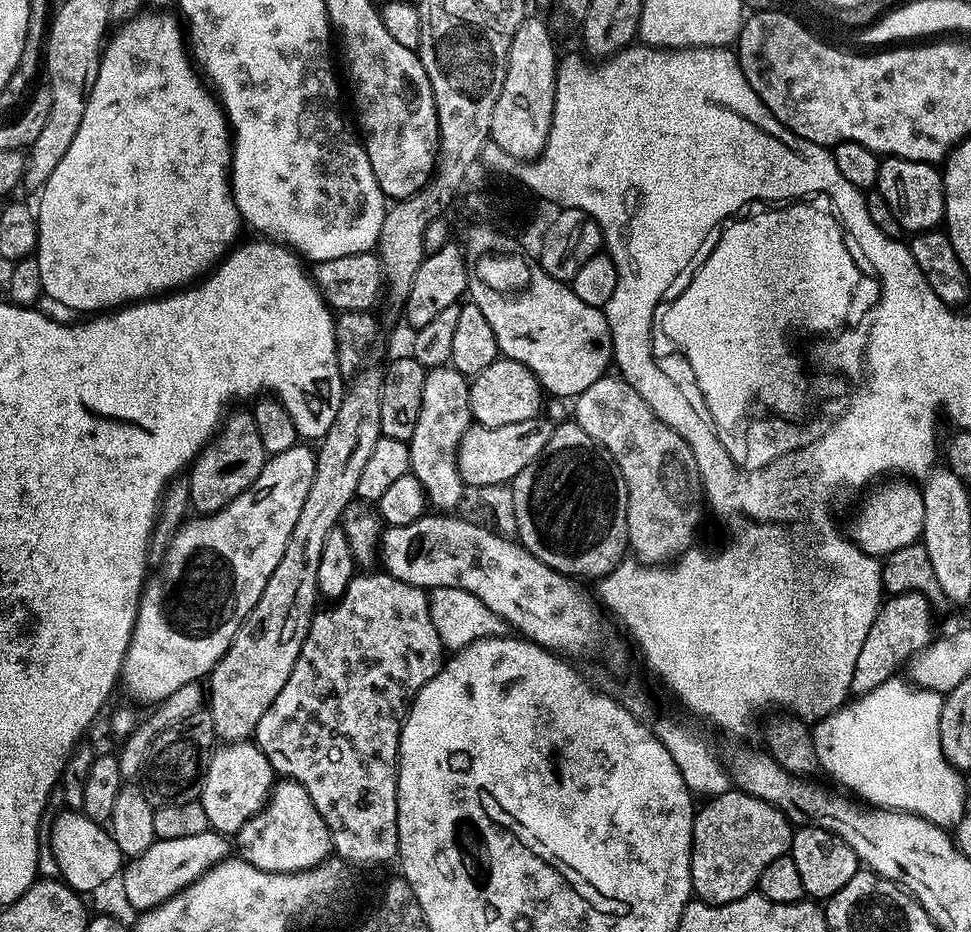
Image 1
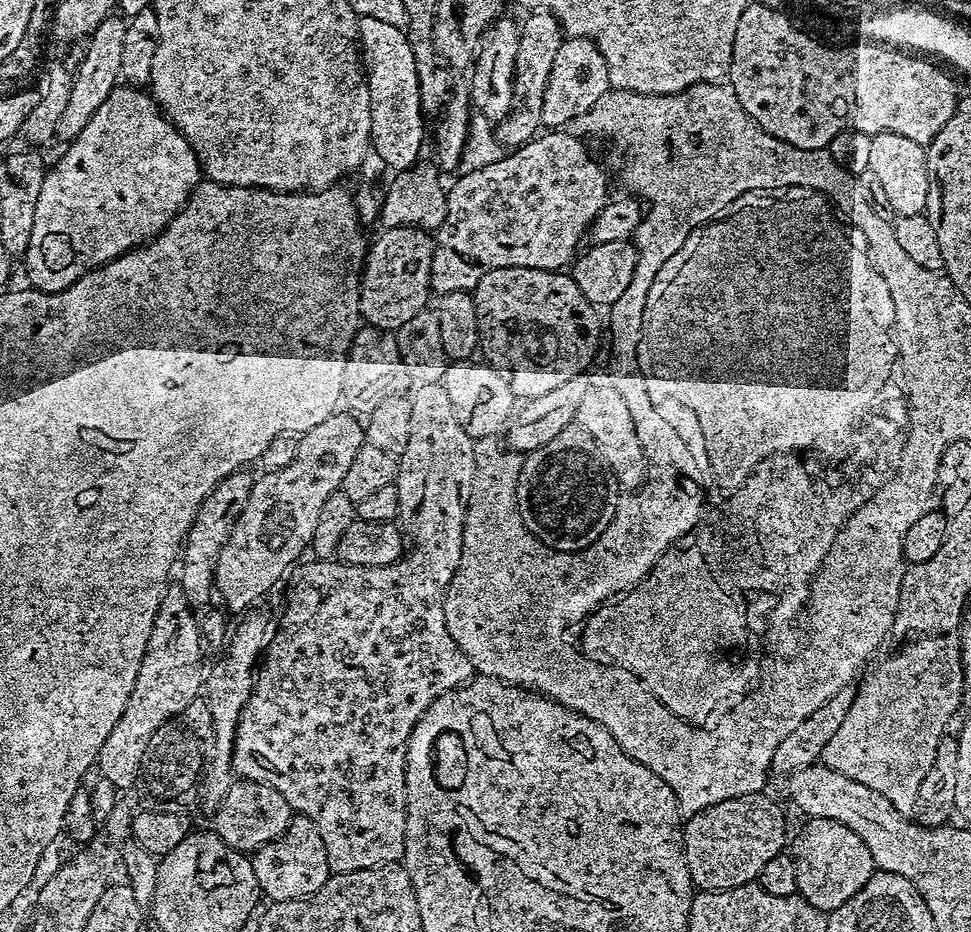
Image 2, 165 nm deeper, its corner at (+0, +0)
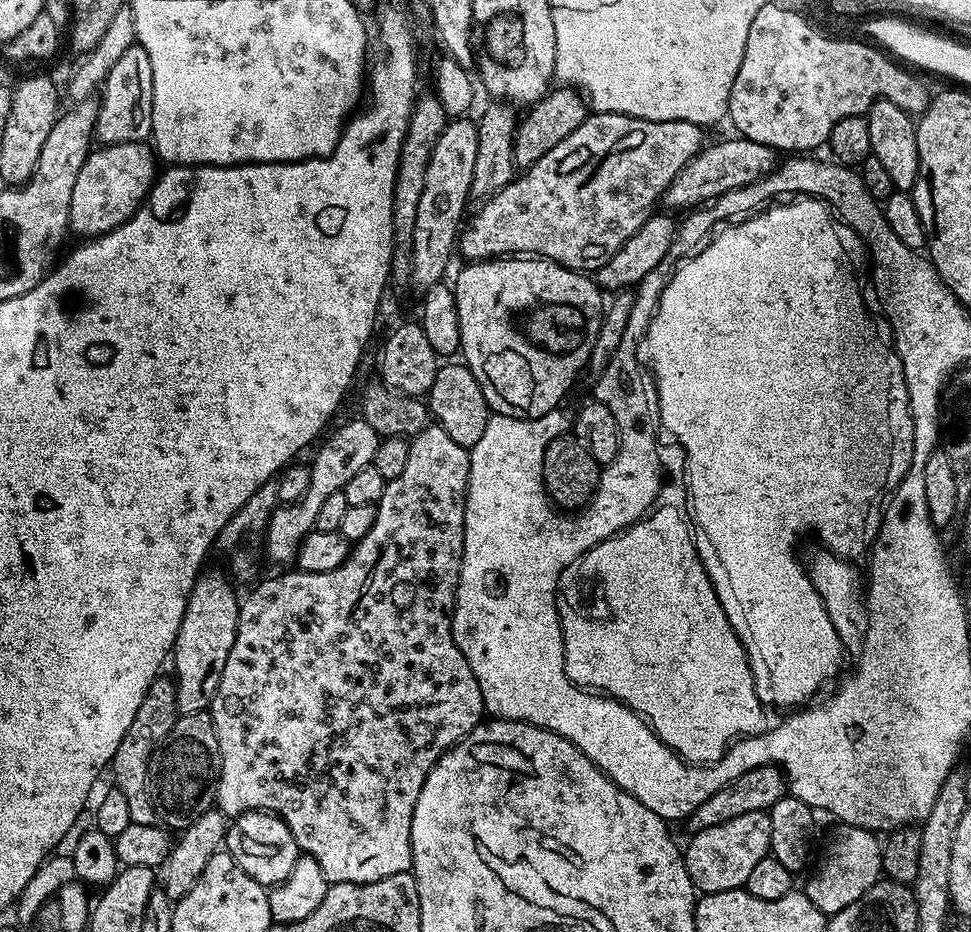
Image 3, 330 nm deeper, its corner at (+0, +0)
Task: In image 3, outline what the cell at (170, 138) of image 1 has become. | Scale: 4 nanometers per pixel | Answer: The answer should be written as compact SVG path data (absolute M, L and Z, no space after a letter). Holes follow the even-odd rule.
M144 142L104 144L89 152L88 161L82 166L82 174L78 174L78 182L74 182L68 219L71 231L75 235L77 232L80 238L91 238L103 236L125 224L152 190L158 176L155 163L153 149Z

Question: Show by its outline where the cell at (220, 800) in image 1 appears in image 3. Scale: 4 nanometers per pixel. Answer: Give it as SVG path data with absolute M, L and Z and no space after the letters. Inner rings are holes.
M263 810L243 812L229 823L226 850L235 858L238 866L250 874L250 878L265 886L275 886L286 879L290 870L294 870L294 862L302 855L286 822L273 812Z

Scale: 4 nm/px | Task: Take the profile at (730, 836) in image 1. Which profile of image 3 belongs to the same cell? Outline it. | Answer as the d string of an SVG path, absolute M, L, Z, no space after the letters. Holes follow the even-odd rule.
M767 812L741 814L718 826L702 828L691 833L692 841L683 849L684 865L692 879L692 887L701 893L725 892L744 888L754 865L770 852L770 818Z

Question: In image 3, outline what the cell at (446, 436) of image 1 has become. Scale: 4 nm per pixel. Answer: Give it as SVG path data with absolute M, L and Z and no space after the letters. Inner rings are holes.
M429 423L427 428L411 437L406 470L402 470L398 478L385 483L380 503L376 505L376 517L374 526L370 526L370 534L355 541L342 566L325 572L293 570L285 576L261 579L255 585L257 588L248 597L243 597L240 605L234 646L230 646L230 658L226 658L210 709L220 751L214 800L219 811L228 818L257 810L279 816L286 822L290 834L294 834L296 847L301 853L313 856L318 866L322 866L322 874L329 884L378 882L382 878L390 878L390 874L402 874L411 869L410 826L418 794L430 770L440 761L441 754L469 736L485 719L482 690L478 690L474 670L470 670L470 662L466 662L452 637L452 611L456 605L456 587L464 557L464 499L468 497L469 474L469 449L458 446L458 442L454 442L454 438L450 438L450 434L446 434L439 424Z

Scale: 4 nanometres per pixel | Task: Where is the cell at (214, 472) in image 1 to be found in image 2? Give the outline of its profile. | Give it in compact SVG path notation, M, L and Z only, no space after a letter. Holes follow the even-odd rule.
M241 470L230 474L226 478L222 478L222 482L218 482L218 486L214 486L214 490L210 490L210 494L206 494L204 501L198 506L198 512L194 514L194 522L182 545L182 563L178 568L178 581L182 590L185 591L189 606L193 610L198 610L200 635L208 644L210 642L223 645L226 640L223 616L225 613L219 607L217 607L218 609L211 608L208 603L211 602L212 596L214 600L218 554L222 554L222 550L229 537L232 536L232 530L250 498L250 490L254 483L254 476L251 476L250 473L251 471Z

